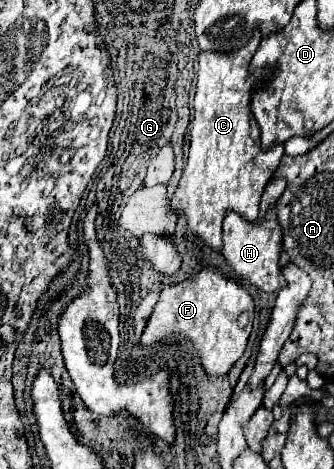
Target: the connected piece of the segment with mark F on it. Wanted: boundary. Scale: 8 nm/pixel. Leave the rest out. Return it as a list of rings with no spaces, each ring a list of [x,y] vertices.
[[[205,268],[193,278],[177,286],[167,286],[161,292],[159,302],[143,332],[141,348],[147,348],[167,336],[181,334],[197,348],[205,374],[209,378],[221,378],[241,358],[247,346],[254,310],[254,302],[247,290],[243,290],[237,282],[227,280],[219,270]]]

